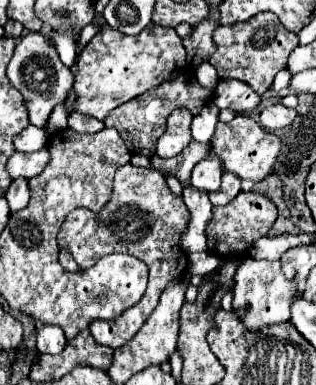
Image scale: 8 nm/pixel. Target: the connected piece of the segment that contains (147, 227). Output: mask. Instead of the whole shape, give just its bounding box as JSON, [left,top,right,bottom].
[57,162,187,348]

